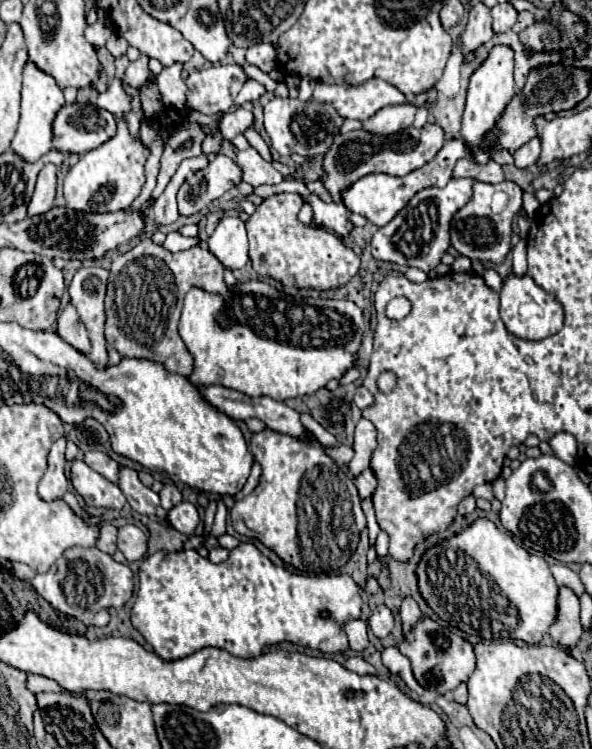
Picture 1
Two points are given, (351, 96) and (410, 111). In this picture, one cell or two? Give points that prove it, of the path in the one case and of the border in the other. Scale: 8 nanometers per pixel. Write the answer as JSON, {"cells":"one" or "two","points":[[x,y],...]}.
{"cells":"two","points":[[363,122],[388,105],[399,105],[409,102],[416,104]]}

